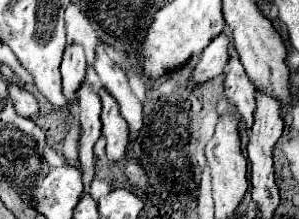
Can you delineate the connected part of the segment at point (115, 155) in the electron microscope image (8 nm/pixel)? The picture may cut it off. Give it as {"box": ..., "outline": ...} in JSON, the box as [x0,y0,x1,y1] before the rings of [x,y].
{"box":[99,88,129,160],"outline":[[[107,88],[99,90],[99,98],[103,102],[101,122],[103,122],[103,134],[107,138],[107,158],[109,160],[121,160],[125,156],[127,144],[129,144],[129,126],[125,124],[117,100],[107,92]]]}

